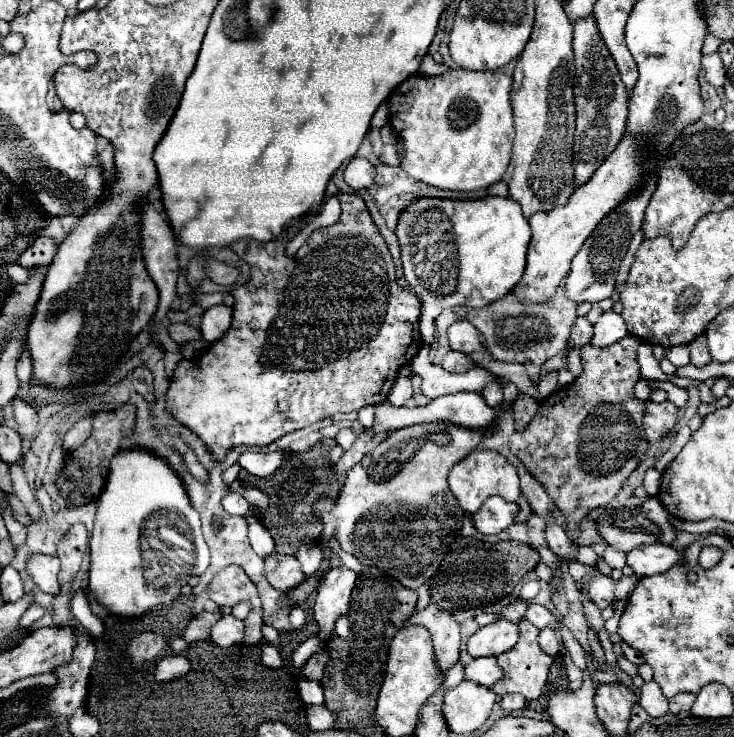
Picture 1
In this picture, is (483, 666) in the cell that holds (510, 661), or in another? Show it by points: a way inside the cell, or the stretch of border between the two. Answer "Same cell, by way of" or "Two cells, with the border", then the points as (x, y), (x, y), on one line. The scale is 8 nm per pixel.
Two cells, with the border (492, 688), (494, 685), (496, 685), (496, 683), (498, 683), (498, 681), (501, 681), (503, 679), (502, 668), (498, 665), (496, 657)

